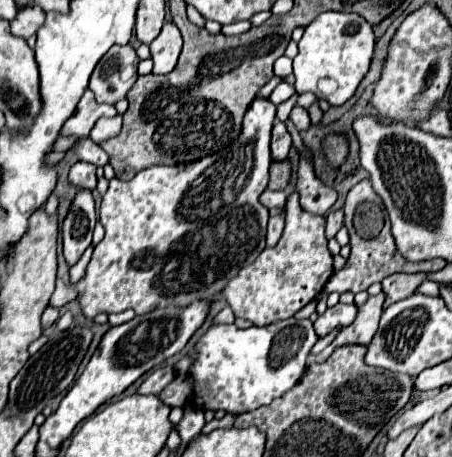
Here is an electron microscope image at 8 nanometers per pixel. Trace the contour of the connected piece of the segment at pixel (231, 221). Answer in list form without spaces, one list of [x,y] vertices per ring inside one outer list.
[[[253,100],[253,104],[249,106],[247,110],[247,116],[243,118],[243,128],[241,128],[241,138],[233,140],[227,148],[207,156],[207,158],[201,158],[201,160],[195,160],[195,162],[189,162],[189,164],[173,164],[173,166],[165,166],[165,164],[159,164],[159,166],[149,166],[145,170],[141,170],[133,180],[127,180],[127,182],[121,182],[117,178],[113,178],[109,182],[109,190],[105,192],[103,196],[103,202],[101,202],[101,208],[99,208],[99,220],[105,228],[105,238],[97,244],[97,248],[93,250],[93,258],[87,266],[87,274],[85,278],[75,284],[75,290],[79,292],[79,302],[81,302],[81,308],[83,308],[83,314],[87,318],[95,318],[97,314],[101,312],[123,312],[127,308],[133,308],[137,314],[145,314],[145,312],[151,312],[155,308],[165,308],[165,306],[187,306],[191,304],[193,300],[201,300],[201,298],[213,298],[217,296],[231,278],[237,276],[237,272],[251,264],[265,248],[265,230],[267,230],[267,218],[269,218],[269,212],[267,208],[259,202],[259,196],[263,194],[263,190],[267,188],[269,184],[269,166],[271,166],[271,152],[269,152],[269,140],[271,140],[271,128],[273,128],[273,120],[275,120],[275,106],[269,102],[269,100]]]

